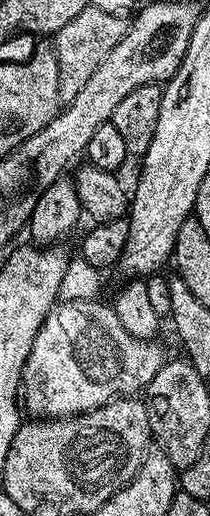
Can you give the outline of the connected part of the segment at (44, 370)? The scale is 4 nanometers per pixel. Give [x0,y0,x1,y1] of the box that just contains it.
[21,299,165,419]

